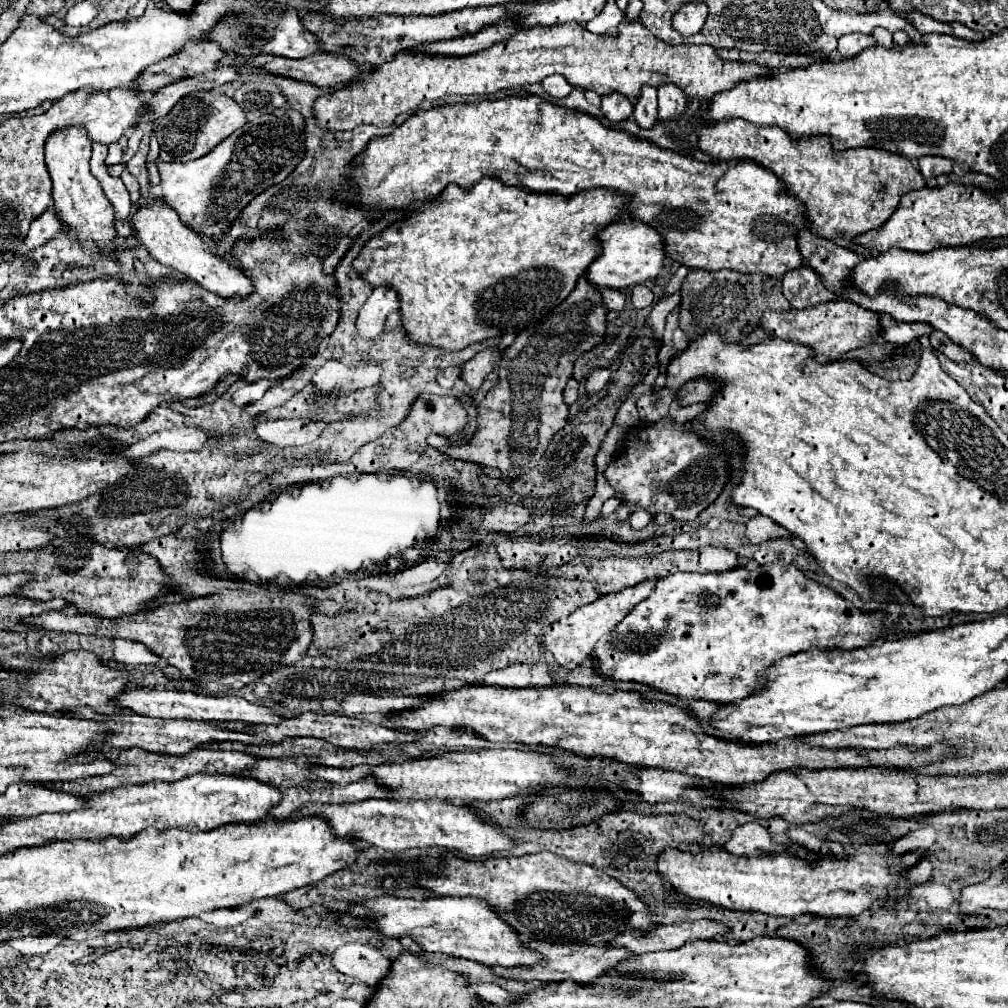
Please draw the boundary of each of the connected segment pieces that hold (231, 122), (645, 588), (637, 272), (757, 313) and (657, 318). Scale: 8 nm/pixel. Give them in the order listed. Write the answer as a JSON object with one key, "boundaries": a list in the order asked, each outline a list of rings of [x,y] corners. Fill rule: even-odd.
{"boundaries":[[[[203,90],[181,98],[177,106],[173,106],[173,110],[165,118],[159,118],[155,124],[157,124],[157,140],[161,144],[159,160],[189,162],[209,154],[219,142],[223,142],[229,134],[241,128],[245,124],[245,112],[239,110],[239,104],[233,98]]],[[[645,580],[641,582],[639,586],[633,586],[633,588],[627,588],[627,590],[621,590],[621,592],[615,592],[615,594],[607,594],[607,596],[601,596],[599,600],[587,604],[587,606],[581,606],[577,608],[573,614],[553,622],[551,626],[545,628],[543,632],[543,638],[541,638],[541,644],[547,652],[553,654],[555,662],[565,668],[565,670],[573,670],[575,666],[591,666],[593,664],[593,658],[591,658],[591,648],[593,644],[605,636],[605,634],[611,634],[615,630],[615,626],[643,600],[649,596],[649,592],[655,588],[655,580]]],[[[631,218],[615,220],[607,228],[595,234],[601,254],[595,258],[593,264],[587,268],[587,280],[599,288],[615,288],[625,290],[635,284],[643,284],[647,280],[653,280],[661,268],[665,258],[665,248],[661,244],[661,236],[647,224]]],[[[689,270],[679,294],[679,326],[689,340],[695,340],[705,330],[711,330],[717,332],[723,338],[723,342],[741,342],[751,330],[759,326],[759,318],[767,308],[777,312],[787,312],[791,308],[791,304],[781,292],[779,280],[765,274],[741,274],[735,270]]],[[[673,294],[673,296],[667,296],[667,298],[661,298],[651,314],[647,316],[647,324],[651,326],[651,332],[653,332],[653,340],[655,342],[663,342],[663,328],[665,328],[665,318],[671,310],[675,310],[679,306],[679,294]]]]}

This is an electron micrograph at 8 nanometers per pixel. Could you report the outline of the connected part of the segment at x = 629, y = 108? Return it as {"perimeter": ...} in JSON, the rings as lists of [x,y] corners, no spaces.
{"perimeter":[[[609,94],[609,96],[603,96],[601,98],[603,104],[601,104],[601,110],[605,114],[607,120],[611,122],[621,122],[621,120],[627,120],[631,114],[633,114],[633,104],[629,98],[623,98],[621,94]]]}

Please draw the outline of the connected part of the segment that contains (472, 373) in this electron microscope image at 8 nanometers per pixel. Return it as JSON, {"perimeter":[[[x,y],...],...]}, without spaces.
{"perimeter":[[[483,350],[475,356],[475,360],[469,360],[461,368],[461,378],[471,386],[471,394],[479,390],[485,376],[493,370],[493,364],[501,360],[501,350]]]}

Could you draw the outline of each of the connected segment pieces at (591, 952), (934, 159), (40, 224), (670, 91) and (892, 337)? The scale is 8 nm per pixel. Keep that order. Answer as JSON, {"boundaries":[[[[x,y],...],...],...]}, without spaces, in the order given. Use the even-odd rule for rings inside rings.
{"boundaries":[[[[533,940],[527,946],[541,954],[541,962],[533,964],[531,972],[539,974],[541,982],[547,982],[547,984],[549,982],[563,982],[563,980],[585,984],[585,982],[591,982],[591,980],[599,978],[609,968],[613,968],[617,962],[621,962],[621,960],[631,956],[629,950],[607,948],[607,946],[589,946],[589,944],[551,944],[551,942]]],[[[923,156],[917,160],[917,166],[923,174],[923,178],[937,178],[941,174],[949,174],[953,162],[941,156]]],[[[51,206],[45,214],[41,214],[37,220],[33,220],[31,230],[23,242],[25,242],[27,250],[35,250],[37,246],[43,246],[45,242],[49,242],[49,238],[53,238],[59,230],[61,230],[61,222],[57,220],[55,210]]],[[[663,84],[659,90],[659,120],[667,124],[669,120],[681,116],[687,108],[687,98],[681,88],[673,84]]],[[[879,314],[879,334],[883,340],[887,340],[891,344],[905,346],[905,344],[911,344],[913,340],[917,340],[921,334],[931,334],[931,332],[933,332],[933,328],[927,324],[897,322],[889,314]]]]}

